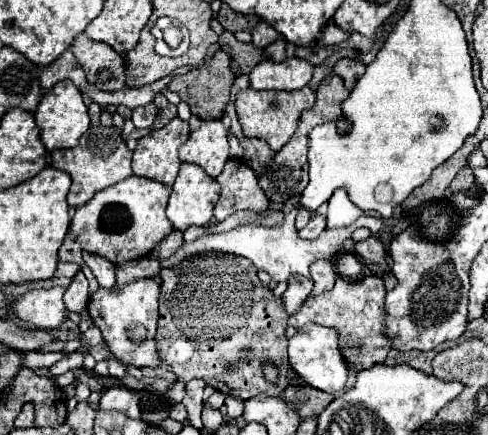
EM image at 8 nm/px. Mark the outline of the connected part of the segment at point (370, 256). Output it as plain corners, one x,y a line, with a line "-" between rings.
369,237
365,241
357,241
353,253
363,259
363,263
367,263
367,269
373,275
383,277
385,273
389,273
389,265
387,265
387,251
383,247
383,243
377,237

